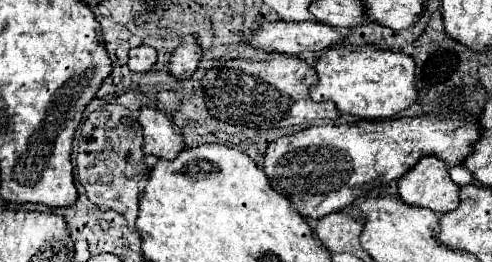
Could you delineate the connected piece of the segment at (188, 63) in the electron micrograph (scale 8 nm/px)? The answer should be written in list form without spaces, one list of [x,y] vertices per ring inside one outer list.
[[[182,42],[172,54],[170,72],[180,80],[190,78],[198,70],[200,60],[202,60],[202,48],[196,42]]]

